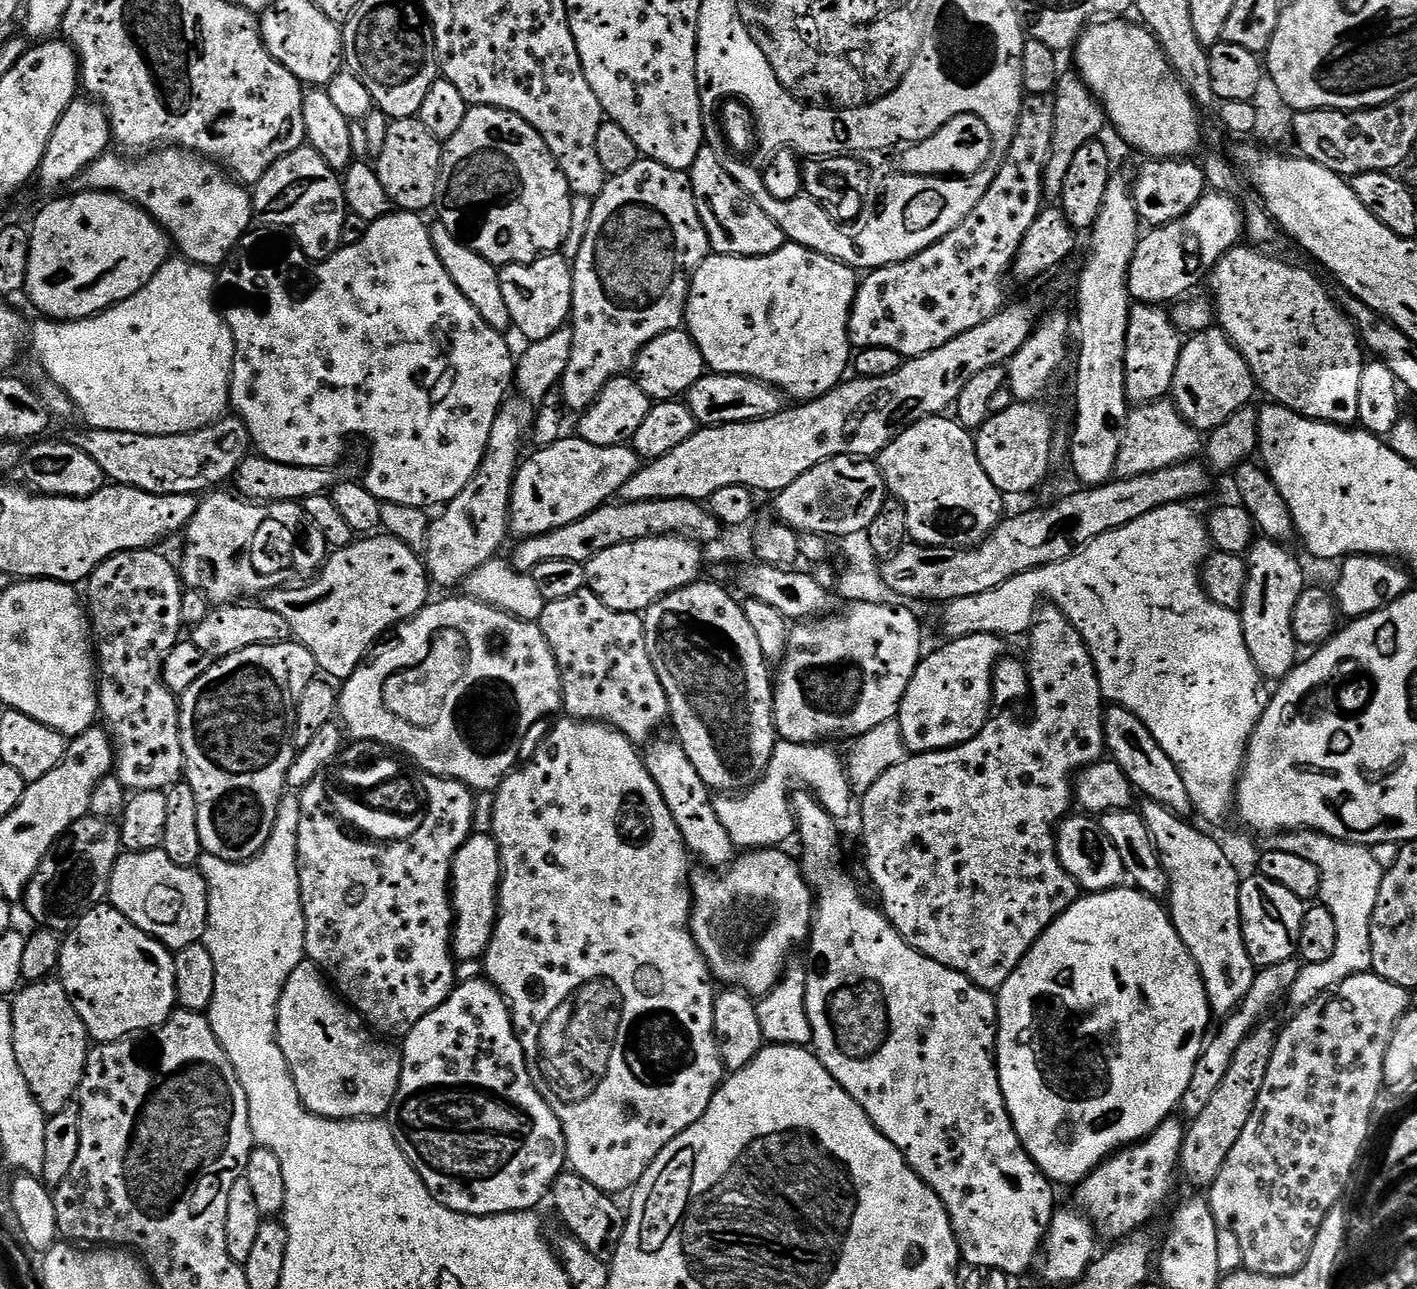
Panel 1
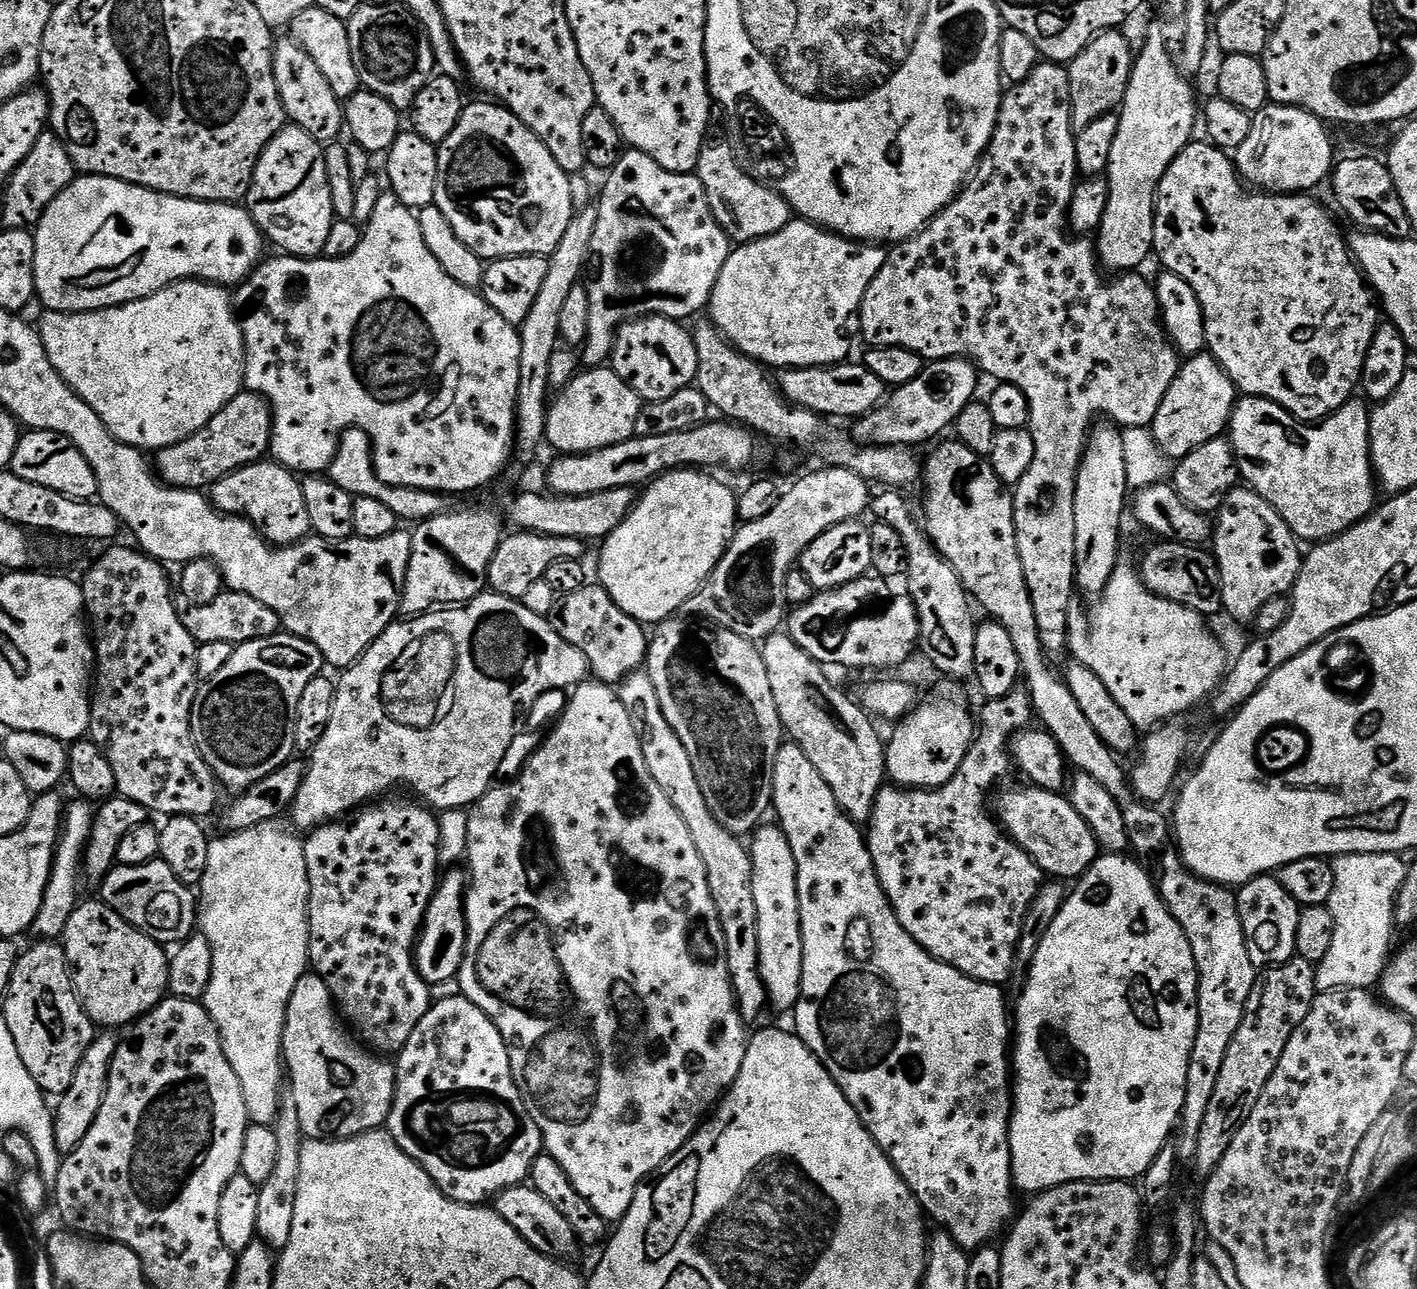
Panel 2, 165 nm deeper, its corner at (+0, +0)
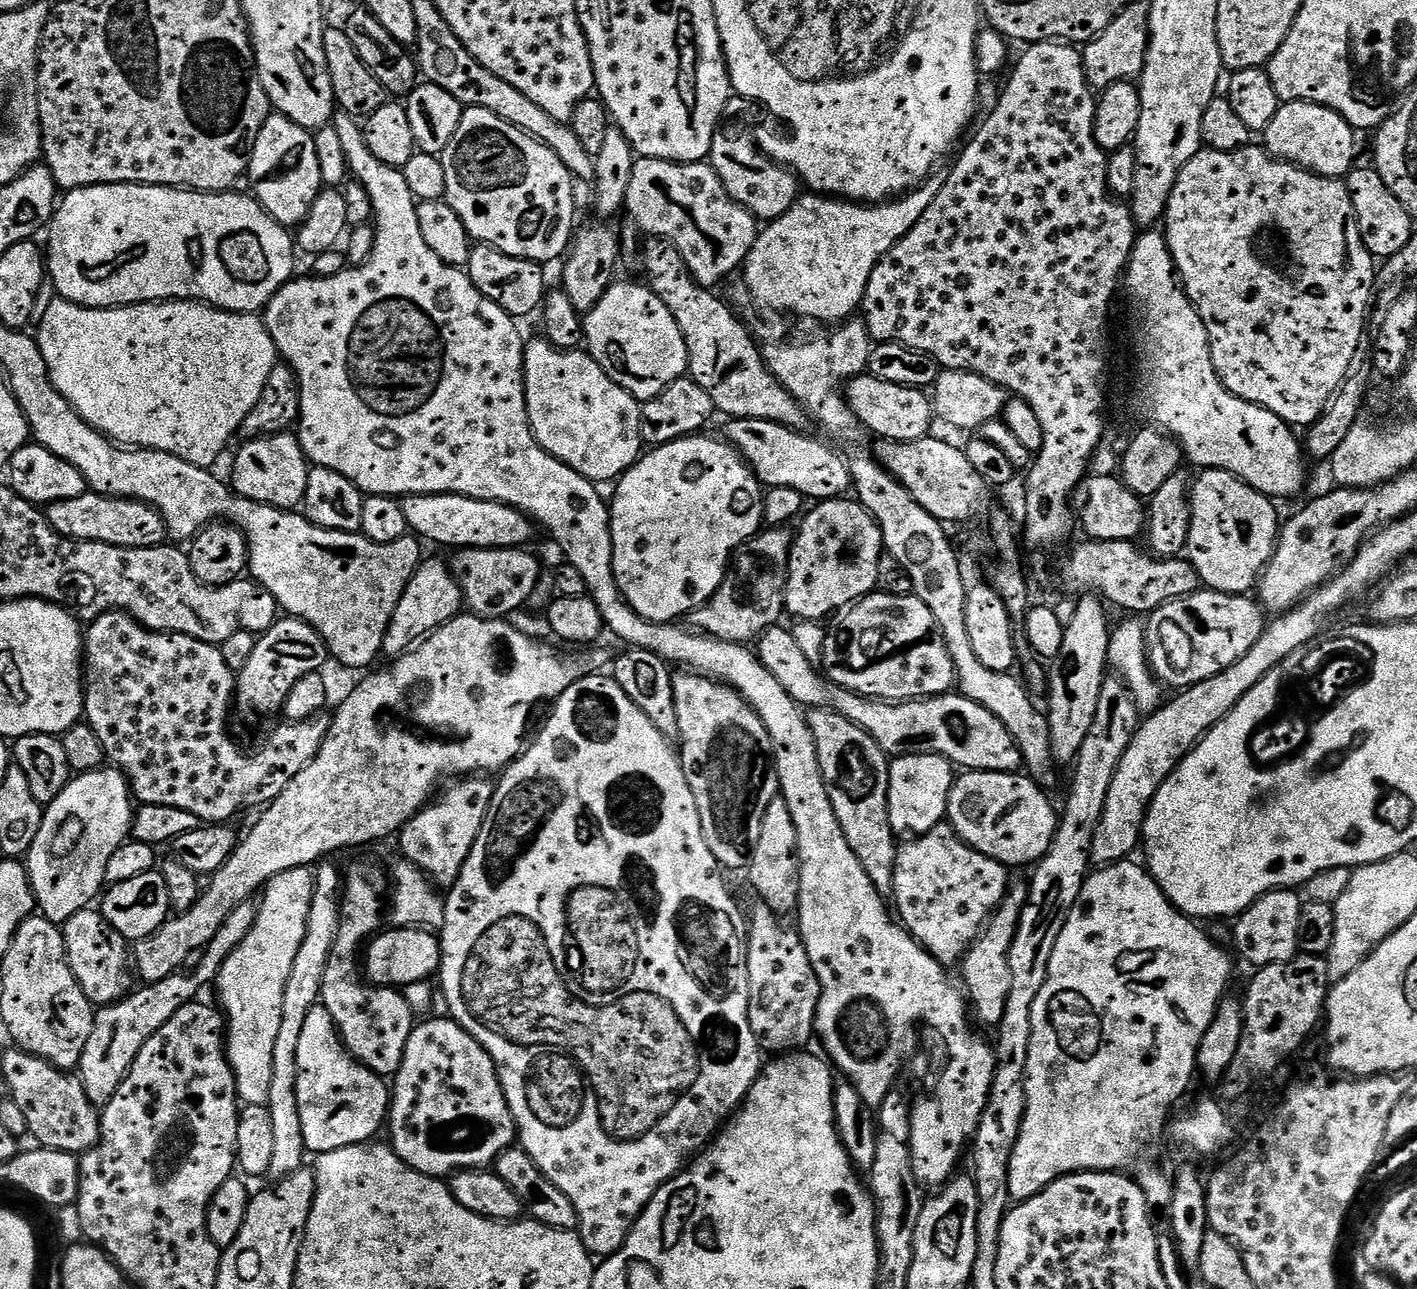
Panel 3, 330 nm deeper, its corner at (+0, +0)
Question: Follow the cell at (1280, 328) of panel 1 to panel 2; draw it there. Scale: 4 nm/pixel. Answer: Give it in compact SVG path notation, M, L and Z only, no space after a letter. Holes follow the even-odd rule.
M1189 142L1184 149L1170 162L1166 174L1160 179L1156 191L1156 217L1154 218L1155 255L1167 271L1182 277L1194 290L1204 315L1204 342L1207 351L1222 366L1222 370L1234 382L1237 393L1244 396L1260 396L1264 400L1274 402L1292 413L1297 420L1319 422L1331 416L1348 400L1353 399L1360 383L1362 366L1366 362L1366 354L1370 350L1370 342L1382 320L1382 312L1366 283L1360 265L1356 263L1346 239L1340 233L1336 220L1315 200L1312 194L1269 194L1263 190L1249 190L1245 181L1240 179L1236 171L1233 157L1225 149L1215 148L1211 142L1196 144Z

